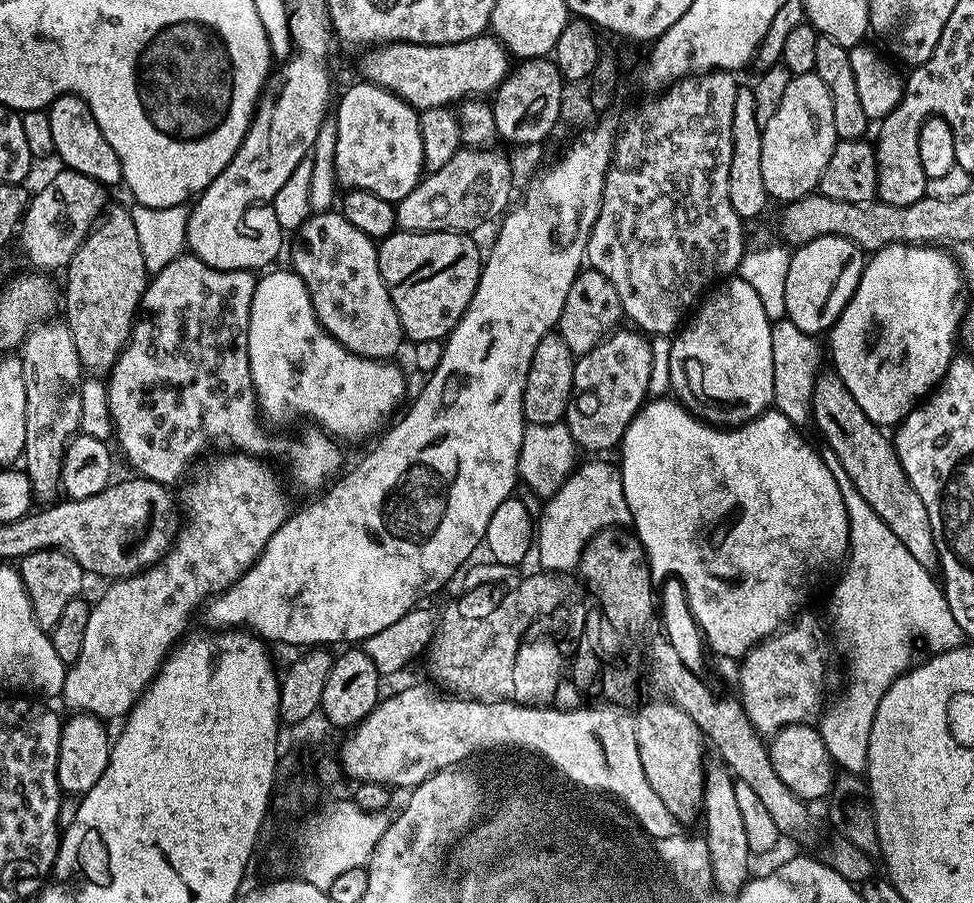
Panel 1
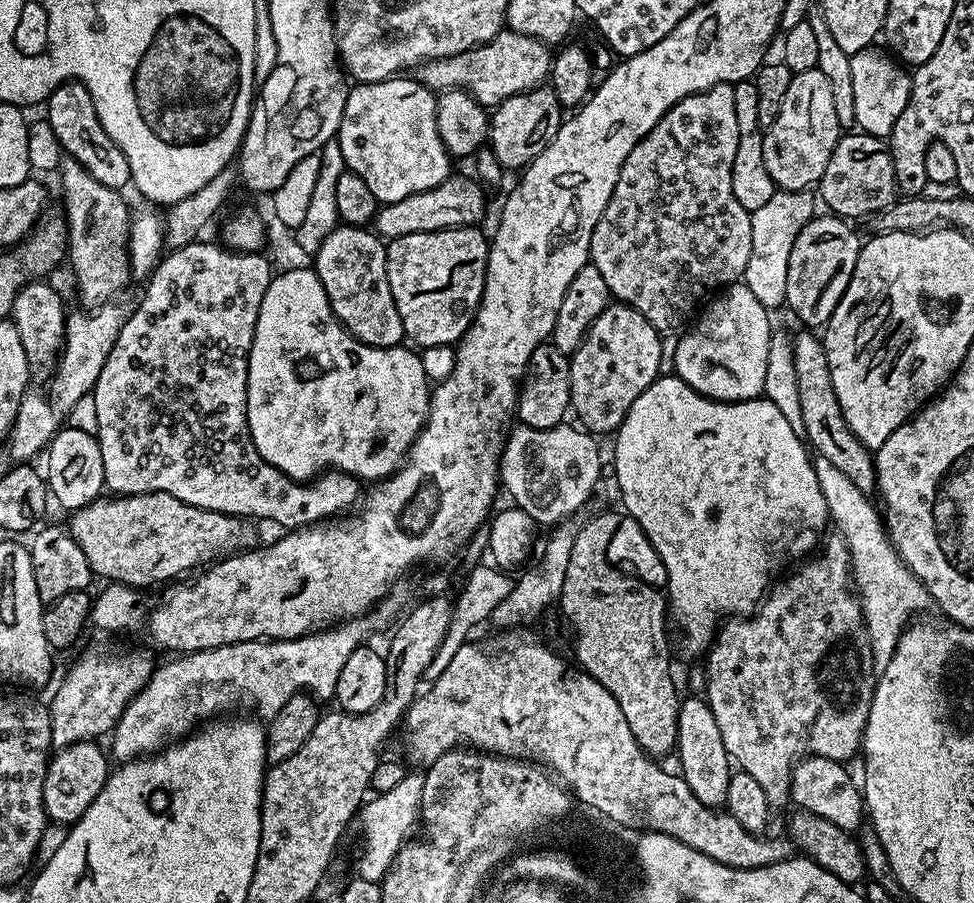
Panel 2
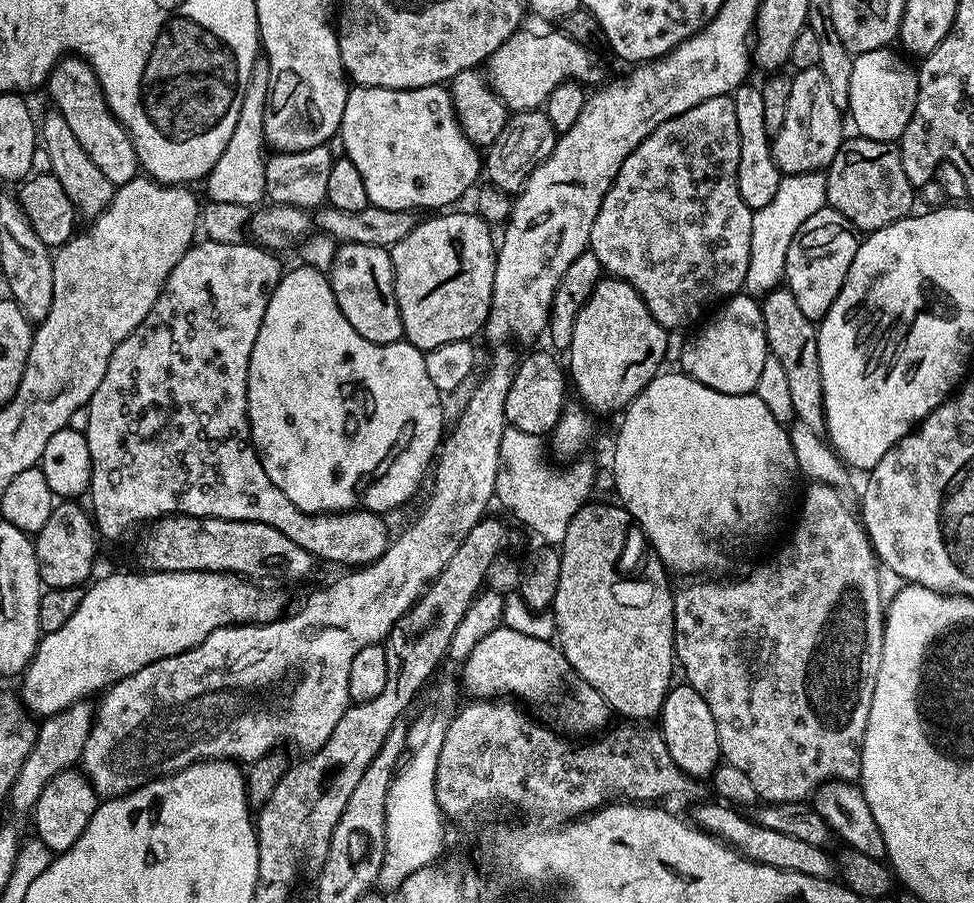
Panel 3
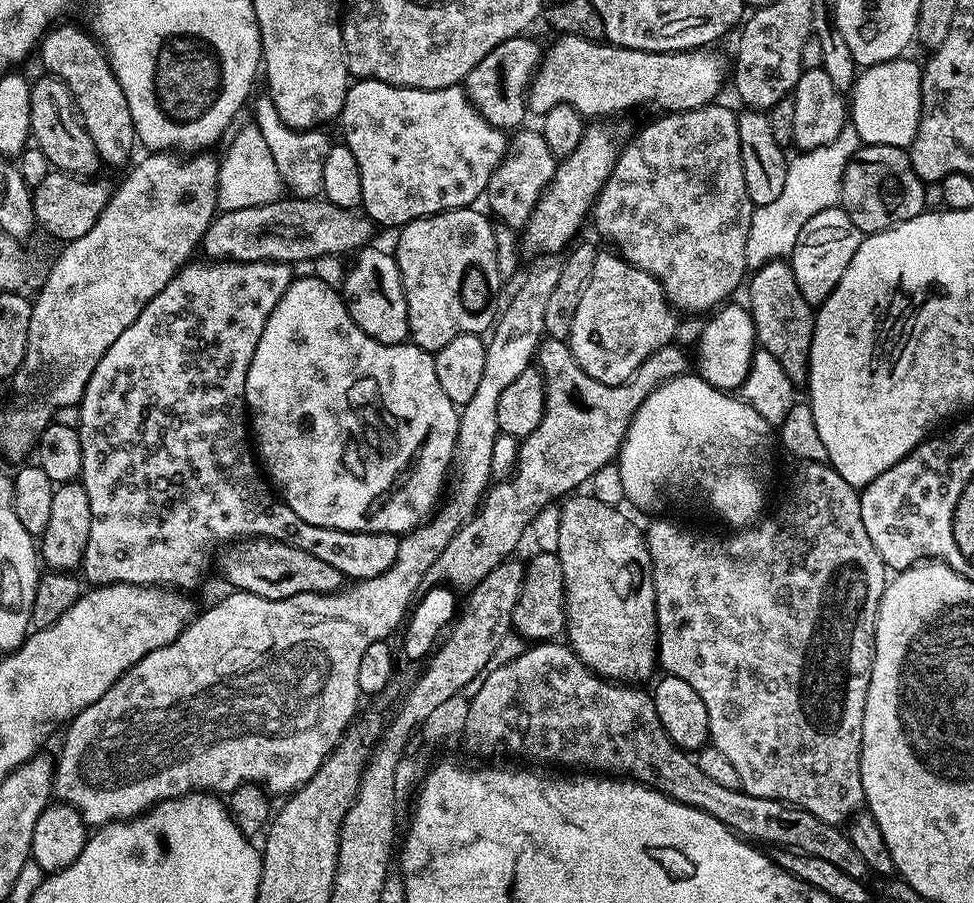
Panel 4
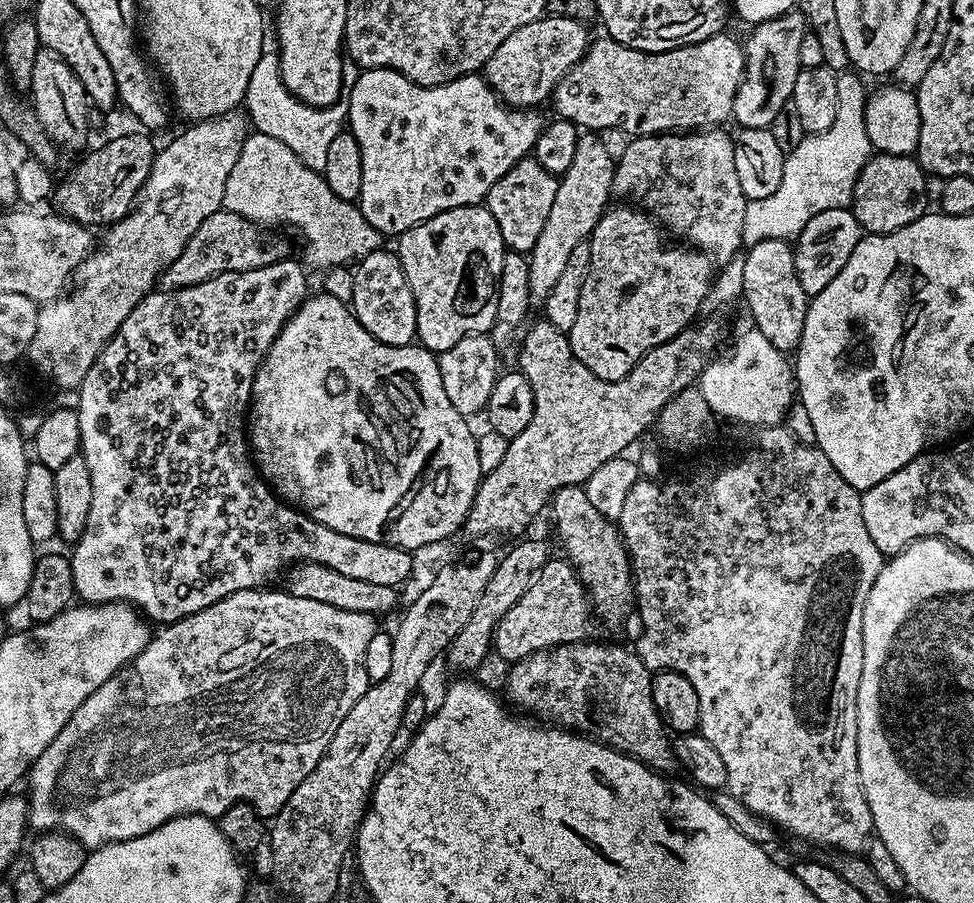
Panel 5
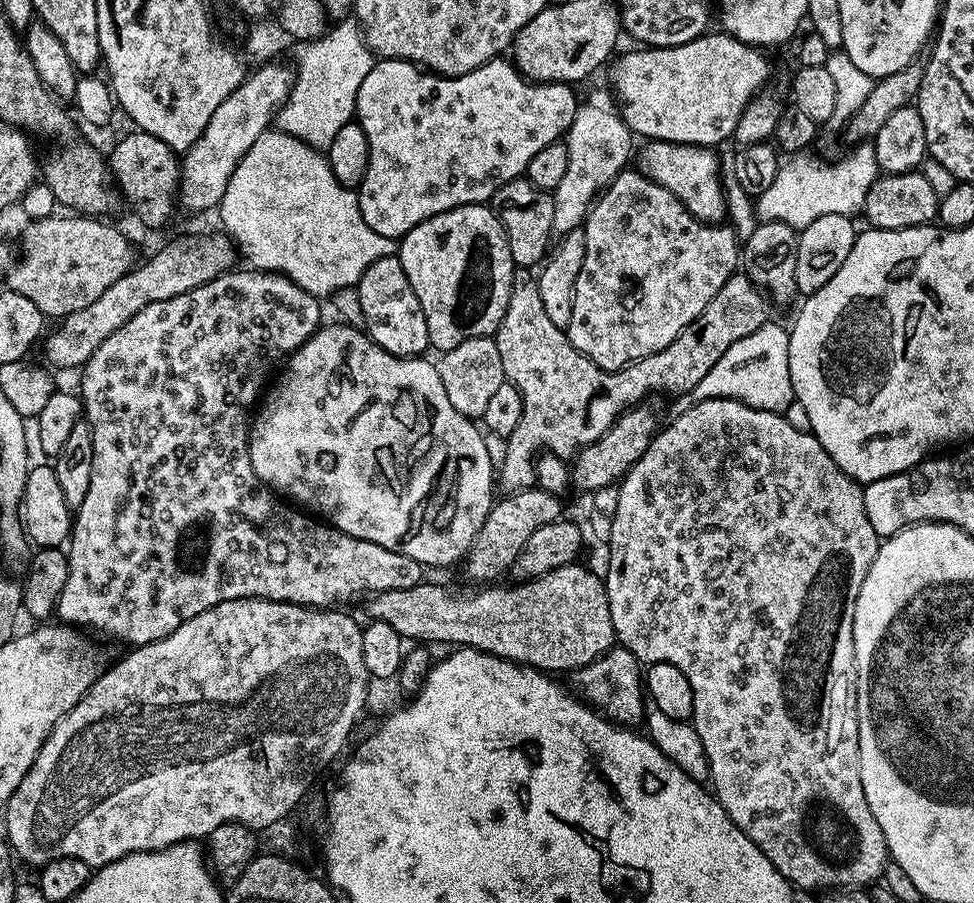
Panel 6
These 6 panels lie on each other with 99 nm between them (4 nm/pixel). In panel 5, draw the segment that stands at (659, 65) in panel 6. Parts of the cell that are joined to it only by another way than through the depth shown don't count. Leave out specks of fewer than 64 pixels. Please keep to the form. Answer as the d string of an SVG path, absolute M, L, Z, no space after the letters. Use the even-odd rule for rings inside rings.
M722 31L702 42L694 42L665 52L634 50L630 46L622 46L622 42L611 38L603 38L604 40L593 39L588 45L588 53L558 82L558 86L550 97L550 104L556 107L555 115L559 119L571 120L581 130L591 130L593 133L600 134L603 133L603 128L617 128L618 131L625 132L625 137L628 138L658 136L661 132L691 132L723 125L725 123L723 120L727 121L732 115L734 94L738 94L738 86L742 82L742 74L744 73L744 50L741 41L739 39L736 41L734 37L728 35L727 31Z

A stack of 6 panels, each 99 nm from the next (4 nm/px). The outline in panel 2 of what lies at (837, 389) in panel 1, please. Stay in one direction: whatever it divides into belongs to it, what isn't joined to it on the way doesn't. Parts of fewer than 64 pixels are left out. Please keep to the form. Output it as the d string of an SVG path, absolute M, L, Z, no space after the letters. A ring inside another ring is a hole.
M800 330L792 336L794 372L798 378L798 398L802 405L802 426L806 426L806 440L816 456L826 458L858 486L869 494L876 492L876 462L873 453L850 430L838 404L838 394L830 382L830 362L826 358L824 341L815 331Z

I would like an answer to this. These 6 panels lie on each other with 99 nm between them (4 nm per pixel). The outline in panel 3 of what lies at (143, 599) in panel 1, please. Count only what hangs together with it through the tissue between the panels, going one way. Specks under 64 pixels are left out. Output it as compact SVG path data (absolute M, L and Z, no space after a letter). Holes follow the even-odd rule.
M80 701L56 715L45 717L39 723L36 729L36 744L30 750L30 754L26 754L26 762L22 764L22 770L18 772L18 778L12 787L11 807L14 806L25 814L31 813L36 807L46 782L50 782L50 778L65 772L67 768L81 763L86 738L90 738L90 730L95 720L95 709L91 701Z

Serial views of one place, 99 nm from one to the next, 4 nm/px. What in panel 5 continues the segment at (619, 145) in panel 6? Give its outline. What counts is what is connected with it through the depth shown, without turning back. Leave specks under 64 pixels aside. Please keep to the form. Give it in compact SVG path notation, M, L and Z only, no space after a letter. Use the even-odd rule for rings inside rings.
M596 134L581 135L578 148L574 150L574 162L570 162L570 170L566 170L563 176L559 177L558 194L554 194L554 206L550 206L546 226L542 226L538 242L534 242L531 252L527 253L533 305L543 305L550 290L554 290L559 276L562 275L562 269L566 267L574 246L591 236L594 226L613 199L612 183L616 165L614 156L608 153L607 146L600 139Z

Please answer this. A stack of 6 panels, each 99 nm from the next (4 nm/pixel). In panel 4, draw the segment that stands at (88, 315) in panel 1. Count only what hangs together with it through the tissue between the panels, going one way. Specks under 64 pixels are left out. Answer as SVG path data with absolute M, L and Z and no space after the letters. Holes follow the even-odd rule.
M41 75L41 80L33 79L30 90L30 137L31 143L42 150L42 154L48 159L49 165L53 169L61 172L68 172L71 176L82 176L92 178L96 172L102 168L102 161L94 142L90 142L90 134L86 134L86 126L80 121L80 115L76 109L74 98L65 84L57 76Z

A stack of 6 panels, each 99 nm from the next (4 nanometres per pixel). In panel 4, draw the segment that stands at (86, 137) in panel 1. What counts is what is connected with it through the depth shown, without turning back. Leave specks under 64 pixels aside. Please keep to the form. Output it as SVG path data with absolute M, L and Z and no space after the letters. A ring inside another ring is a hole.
M64 23L49 28L38 45L43 71L57 76L70 90L80 121L86 126L86 134L90 134L90 142L94 142L101 161L105 165L127 165L133 159L132 151L138 148L130 102L126 102L126 94L122 94L122 86L118 86L118 78L95 35L88 30L83 32L76 24Z

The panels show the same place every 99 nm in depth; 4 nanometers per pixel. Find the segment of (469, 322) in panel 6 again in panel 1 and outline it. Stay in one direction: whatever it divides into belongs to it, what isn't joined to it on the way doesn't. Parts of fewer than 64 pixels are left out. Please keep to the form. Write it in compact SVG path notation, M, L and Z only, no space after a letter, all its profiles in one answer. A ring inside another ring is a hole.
M394 231L379 241L378 270L386 282L386 290L392 299L394 310L400 319L400 330L409 341L444 340L462 318L470 298L480 281L482 248L472 241L473 237L459 232L402 232Z

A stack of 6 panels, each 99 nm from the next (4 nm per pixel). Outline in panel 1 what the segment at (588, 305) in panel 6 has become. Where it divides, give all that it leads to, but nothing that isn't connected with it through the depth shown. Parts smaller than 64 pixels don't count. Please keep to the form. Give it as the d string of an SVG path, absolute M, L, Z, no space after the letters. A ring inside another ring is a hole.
M636 330L620 331L605 336L594 350L576 360L572 396L564 411L563 422L567 424L577 449L594 452L590 454L604 454L602 452L607 448L615 449L649 395L647 383L650 380L652 341Z

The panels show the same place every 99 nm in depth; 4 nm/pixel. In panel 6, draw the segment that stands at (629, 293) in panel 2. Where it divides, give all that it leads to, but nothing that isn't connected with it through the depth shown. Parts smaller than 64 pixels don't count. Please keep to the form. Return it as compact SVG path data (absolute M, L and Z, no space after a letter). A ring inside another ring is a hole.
M650 140L638 152L638 170L660 186L666 186L694 218L705 224L719 224L727 217L728 201L724 198L724 181L720 160L711 147L702 144L675 144L665 140Z

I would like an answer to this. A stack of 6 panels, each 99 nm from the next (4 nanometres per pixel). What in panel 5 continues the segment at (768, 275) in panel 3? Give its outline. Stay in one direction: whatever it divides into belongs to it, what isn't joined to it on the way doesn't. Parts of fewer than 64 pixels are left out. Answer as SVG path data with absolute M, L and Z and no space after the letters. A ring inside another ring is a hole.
M845 70L837 75L838 114L830 130L805 134L802 142L798 142L798 146L794 146L794 150L785 155L782 183L779 184L778 190L774 190L774 194L769 194L767 198L748 201L746 218L742 222L742 238L745 245L751 246L764 242L766 239L795 241L802 234L802 230L806 230L806 222L822 214L822 210L848 208L851 205L854 186L859 174L856 168L862 170L862 166L866 166L867 162L864 159L864 134L867 132L864 110L870 96L868 92L864 93L864 84L859 79L863 80L852 70Z

